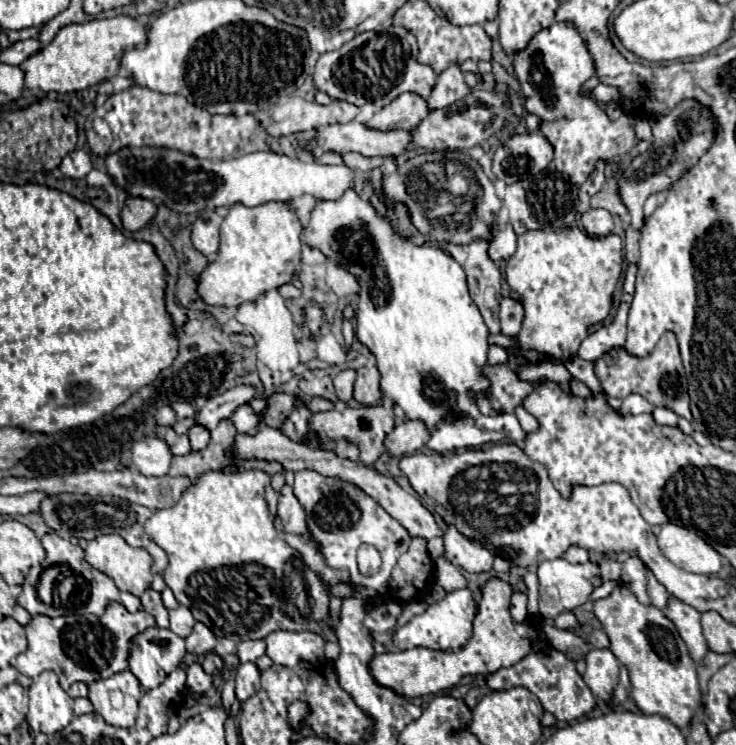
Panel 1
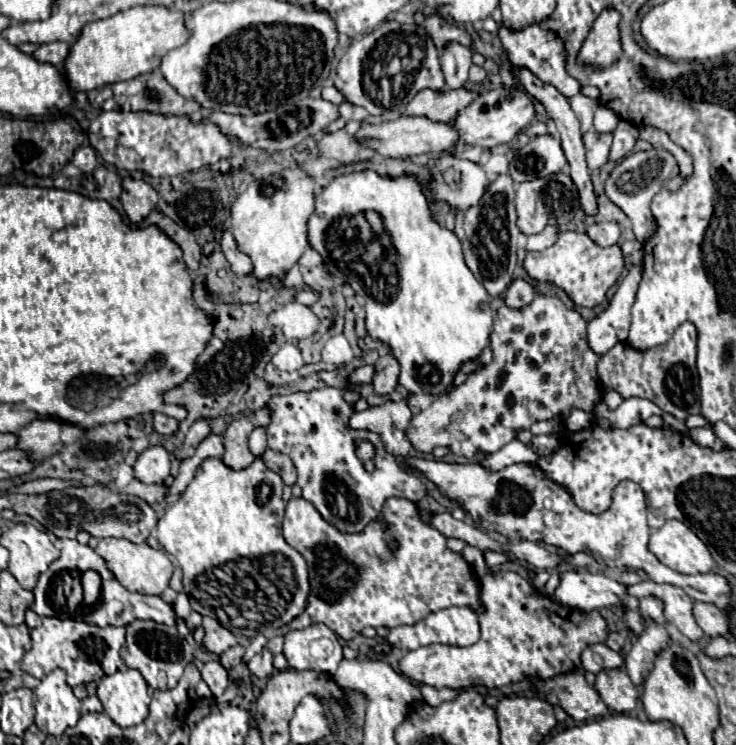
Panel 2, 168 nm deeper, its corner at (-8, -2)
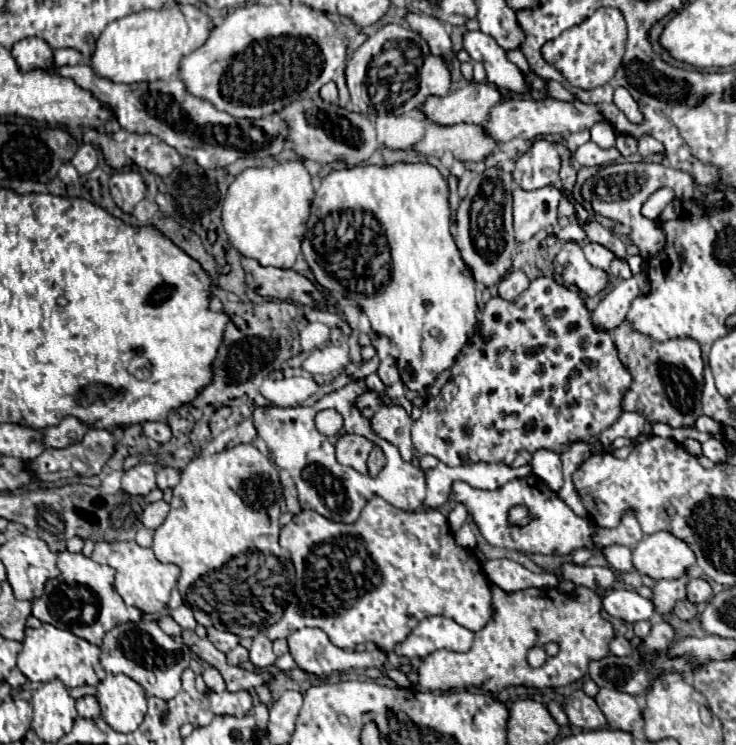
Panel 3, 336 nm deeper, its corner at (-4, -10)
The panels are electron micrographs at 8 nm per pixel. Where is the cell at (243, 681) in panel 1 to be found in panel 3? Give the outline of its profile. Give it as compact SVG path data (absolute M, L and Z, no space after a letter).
M258 634L254 638L254 644L250 648L250 662L256 670L266 670L268 666L272 666L276 660L274 652L272 652L272 642L268 642L268 638L264 634Z

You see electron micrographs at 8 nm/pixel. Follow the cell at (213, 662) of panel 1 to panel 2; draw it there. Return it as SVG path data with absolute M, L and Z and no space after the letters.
M236 644L236 646L228 648L228 650L220 656L220 664L222 664L226 670L230 670L230 668L234 668L234 666L238 666L238 664L242 662L244 652L246 652L246 648L244 648L242 644Z

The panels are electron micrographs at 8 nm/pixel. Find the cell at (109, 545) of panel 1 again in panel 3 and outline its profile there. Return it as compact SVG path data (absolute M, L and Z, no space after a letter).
M96 542L92 560L98 564L108 564L116 570L116 582L114 588L116 592L122 596L122 600L128 606L138 606L144 612L160 612L168 600L170 600L170 592L178 582L178 574L180 568L174 564L162 564L160 560L156 560L154 552L150 548L142 548L136 542L116 542L116 544L108 544L108 542Z

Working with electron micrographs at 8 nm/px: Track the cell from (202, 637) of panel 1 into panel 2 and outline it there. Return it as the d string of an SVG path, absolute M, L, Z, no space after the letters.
M204 616L202 626L206 630L206 638L204 638L204 650L206 652L214 652L220 656L222 652L226 652L228 648L238 644L238 636L232 634L230 630L226 630L224 626L220 626L220 622L216 618Z

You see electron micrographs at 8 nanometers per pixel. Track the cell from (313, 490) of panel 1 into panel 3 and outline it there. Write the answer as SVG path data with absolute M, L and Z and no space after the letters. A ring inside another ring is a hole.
M364 380L360 382L350 382L348 386L334 390L320 398L314 406L294 406L294 408L280 408L280 406L264 406L256 408L252 414L254 426L258 436L266 442L270 460L280 468L290 474L298 488L298 502L302 508L316 510L324 518L332 522L342 522L342 524L354 524L366 506L374 496L386 498L392 506L404 508L404 510L418 510L424 504L426 498L426 476L420 468L416 468L410 462L404 462L400 458L400 452L396 446L390 442L376 438L372 434L368 420L362 418L360 410L354 408L356 396L366 392L368 388L364 386ZM324 408L336 408L344 416L344 426L336 436L324 436L318 432L314 424L314 416L324 410ZM354 432L364 438L368 438L372 444L380 446L384 456L386 456L386 466L376 474L376 476L362 476L356 470L338 464L336 454L334 454L334 444L336 440L346 434Z

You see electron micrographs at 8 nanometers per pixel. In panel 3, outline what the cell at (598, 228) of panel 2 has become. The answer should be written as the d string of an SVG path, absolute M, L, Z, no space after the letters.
M588 242L584 246L584 254L586 254L586 260L596 266L596 268L602 268L602 270L608 270L610 268L610 262L614 258L614 254L602 246L602 244L594 244L594 242Z

